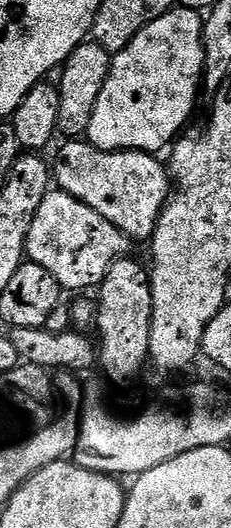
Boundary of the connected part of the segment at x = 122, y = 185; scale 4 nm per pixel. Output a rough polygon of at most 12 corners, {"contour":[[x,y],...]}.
{"contour":[[66,141],[57,190],[132,241],[149,240],[172,191],[145,151]]}

